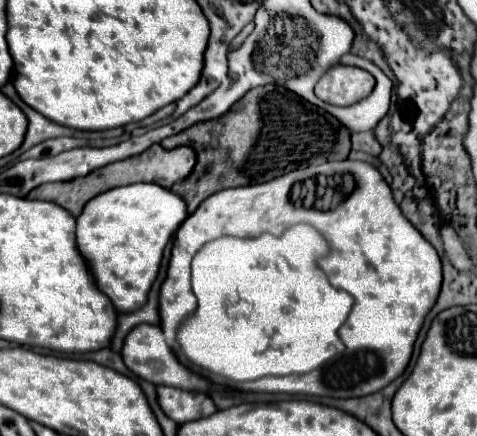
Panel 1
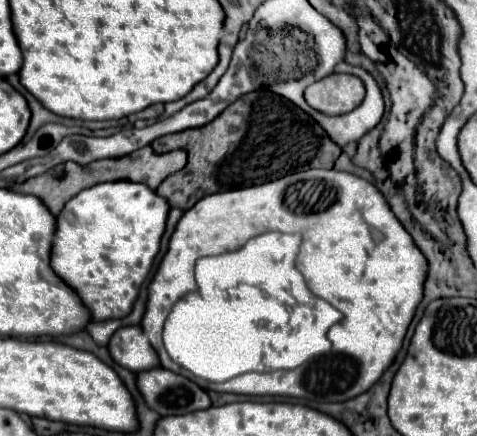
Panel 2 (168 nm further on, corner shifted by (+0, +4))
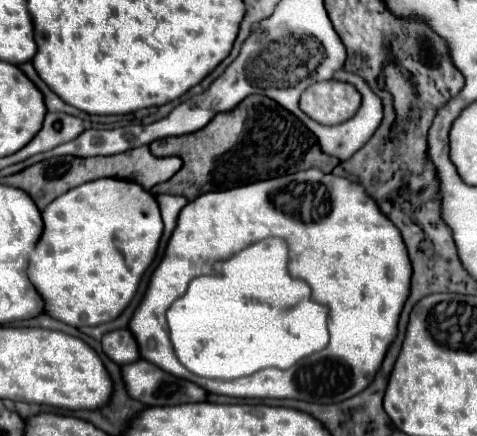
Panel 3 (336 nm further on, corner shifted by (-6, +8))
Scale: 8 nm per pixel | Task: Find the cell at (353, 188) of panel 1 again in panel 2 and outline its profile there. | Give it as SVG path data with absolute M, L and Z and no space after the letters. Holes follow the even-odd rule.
M310 168L310 170L288 174L284 178L264 182L258 186L210 194L198 200L180 218L170 238L170 248L152 284L148 286L146 314L140 324L144 334L150 338L152 346L156 348L162 366L170 366L172 362L170 356L166 356L166 348L162 344L162 326L172 310L172 304L182 300L186 294L196 292L194 290L194 262L202 256L214 256L214 254L222 254L226 250L238 248L246 244L246 240L250 240L252 236L258 236L270 230L302 234L302 246L300 246L300 254L296 260L298 270L304 274L310 290L318 298L328 300L334 308L338 308L344 314L344 320L334 324L328 330L328 338L332 340L332 354L340 358L334 358L334 362L308 362L288 372L268 372L268 374L248 372L248 374L242 374L222 384L202 380L200 386L206 390L216 390L216 392L234 392L234 394L250 394L250 396L290 396L290 398L304 398L312 402L344 402L344 400L350 400L366 392L382 378L382 374L388 370L388 366L394 362L396 354L402 348L408 326L424 296L428 260L422 254L422 250L414 244L412 236L406 232L400 220L394 216L382 192L374 184L370 184L368 180L356 174L334 170L334 168L332 170Z

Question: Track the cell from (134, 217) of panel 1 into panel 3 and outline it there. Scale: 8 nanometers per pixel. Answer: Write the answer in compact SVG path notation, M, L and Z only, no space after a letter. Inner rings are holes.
M100 178L80 184L50 202L42 210L42 222L44 230L30 254L26 274L42 298L44 312L74 328L98 326L118 318L136 294L138 282L144 270L152 264L162 236L164 224L154 196L136 182Z

